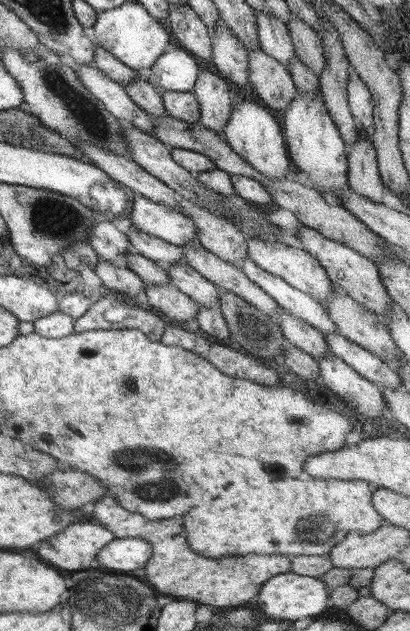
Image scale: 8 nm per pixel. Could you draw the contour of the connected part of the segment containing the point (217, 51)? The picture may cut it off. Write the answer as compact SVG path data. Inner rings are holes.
M218 21L211 37L212 63L220 75L231 84L248 85L248 53L244 43L222 21Z

